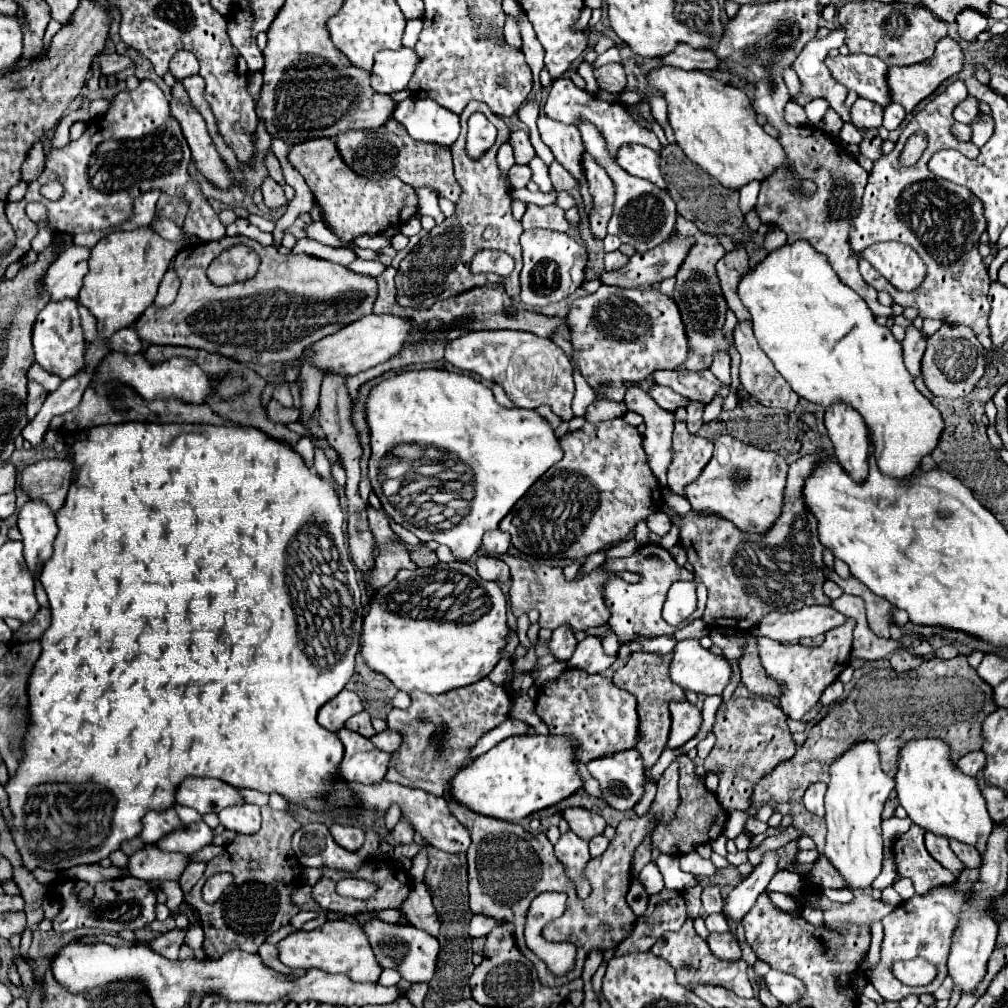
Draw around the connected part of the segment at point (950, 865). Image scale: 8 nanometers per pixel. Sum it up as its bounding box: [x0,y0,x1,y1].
[924,832,964,874]

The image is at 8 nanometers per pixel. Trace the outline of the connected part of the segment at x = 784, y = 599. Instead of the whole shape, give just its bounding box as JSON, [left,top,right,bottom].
[672,454,832,632]

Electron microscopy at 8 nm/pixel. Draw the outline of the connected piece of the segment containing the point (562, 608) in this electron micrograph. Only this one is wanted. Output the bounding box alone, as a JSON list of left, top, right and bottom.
[504,554,608,632]

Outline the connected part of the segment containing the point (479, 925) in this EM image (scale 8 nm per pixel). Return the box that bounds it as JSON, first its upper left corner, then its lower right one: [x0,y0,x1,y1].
[470,916,498,938]

